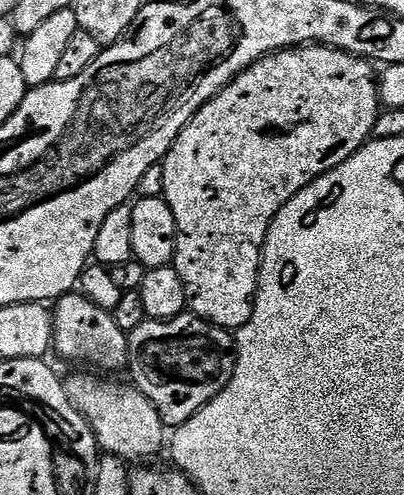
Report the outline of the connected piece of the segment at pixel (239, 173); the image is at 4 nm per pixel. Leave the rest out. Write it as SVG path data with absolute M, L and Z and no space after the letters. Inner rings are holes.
M303 45L285 51L273 52L239 73L215 99L209 99L194 114L192 121L188 121L185 129L178 134L160 166L164 169L162 195L166 204L172 209L172 217L176 217L176 229L178 230L178 244L172 265L176 269L176 273L180 273L180 281L184 281L186 306L189 314L196 315L204 322L211 323L213 327L222 327L231 333L237 332L239 327L248 325L254 312L254 298L258 292L262 246L276 213L280 213L280 209L284 209L284 205L288 201L292 201L292 197L296 197L296 193L300 193L300 189L304 189L324 173L336 169L336 165L348 161L348 157L352 157L352 153L356 153L363 145L370 142L373 136L374 126L380 114L378 79L376 71L374 75L374 67L375 64L371 60L363 59L360 55L350 55L336 47L325 45Z

